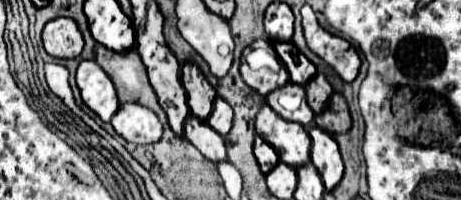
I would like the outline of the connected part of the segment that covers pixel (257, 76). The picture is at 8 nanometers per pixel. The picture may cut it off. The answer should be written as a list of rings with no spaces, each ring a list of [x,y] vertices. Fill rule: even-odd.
[[[246,56],[244,60],[240,60],[240,74],[244,78],[244,82],[254,88],[260,96],[268,94],[270,90],[276,90],[284,84],[290,82],[290,76],[286,72],[286,68],[280,68],[278,72],[272,70],[250,70],[250,66],[246,64]]]

